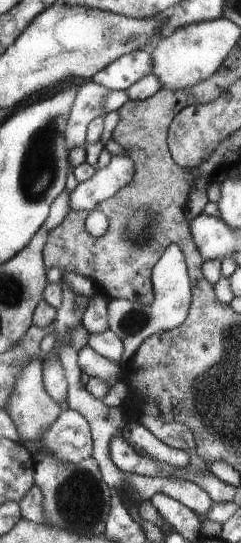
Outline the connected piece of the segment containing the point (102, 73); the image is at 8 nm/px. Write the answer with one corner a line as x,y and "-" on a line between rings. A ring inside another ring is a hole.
149,48
134,50
118,57
92,76
92,82
107,87
109,90
125,91
135,81
151,73
154,59
149,54

